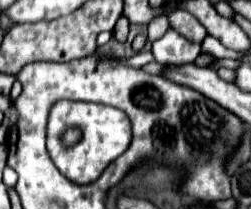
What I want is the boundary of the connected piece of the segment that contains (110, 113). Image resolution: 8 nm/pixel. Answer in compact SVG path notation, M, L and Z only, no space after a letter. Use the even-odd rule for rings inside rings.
M59 100L51 106L49 110L49 120L47 120L47 152L55 166L65 174L69 180L77 184L89 184L101 176L101 172L117 158L121 156L131 142L131 124L125 112L113 108L113 106L103 106L103 104L93 104L93 102L71 102L71 100ZM77 128L81 130L81 140L75 146L65 146L61 142L61 136Z

